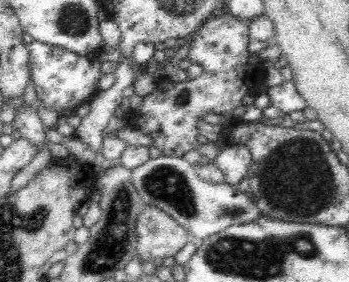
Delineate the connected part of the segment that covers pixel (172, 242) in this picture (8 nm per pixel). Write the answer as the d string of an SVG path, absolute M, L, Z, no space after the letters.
M145 204L136 221L137 258L159 264L167 257L176 256L185 247L185 243L189 241L189 234L168 213L157 207Z

